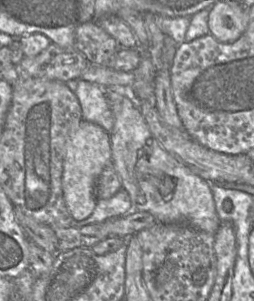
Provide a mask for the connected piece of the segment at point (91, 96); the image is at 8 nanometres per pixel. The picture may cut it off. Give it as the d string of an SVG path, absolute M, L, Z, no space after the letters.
M79 78L75 94L81 105L82 119L98 124L110 134L114 126L114 116L105 89Z

